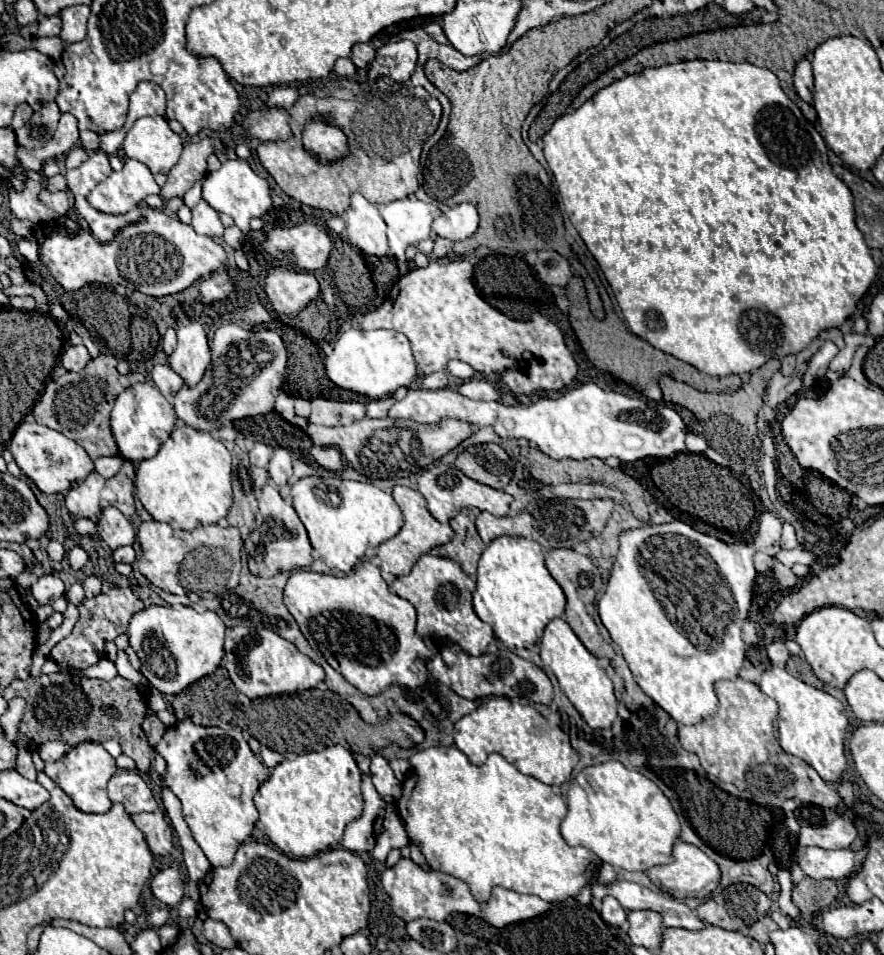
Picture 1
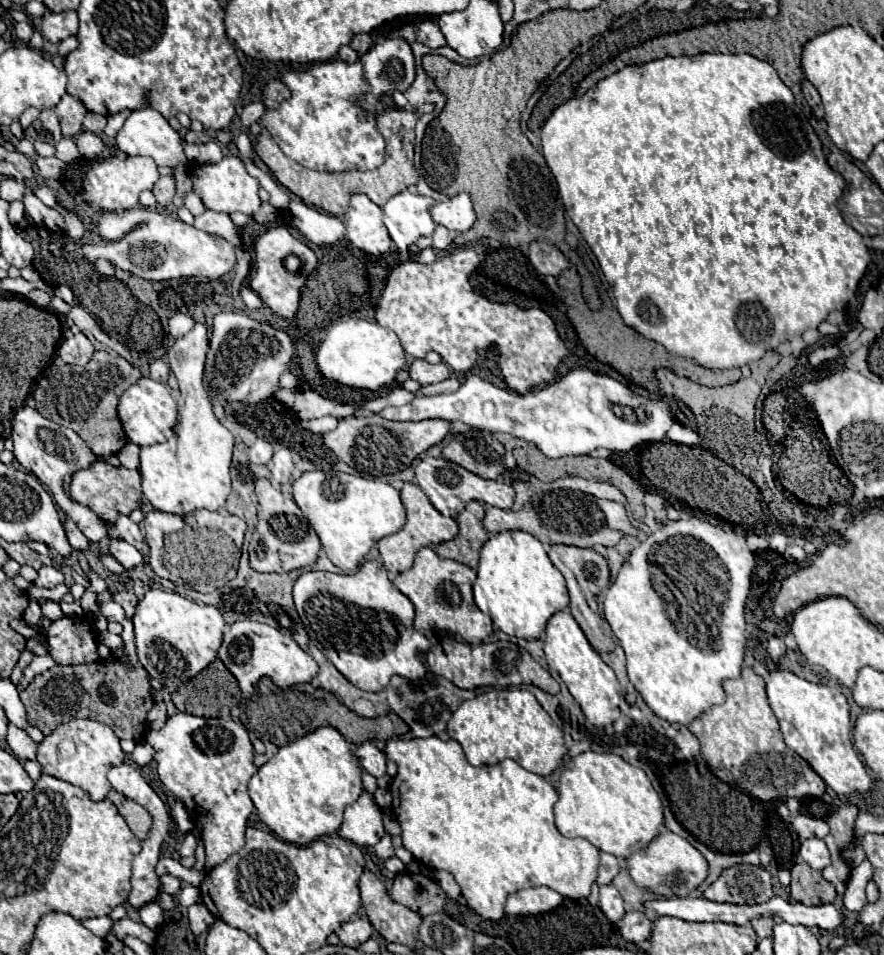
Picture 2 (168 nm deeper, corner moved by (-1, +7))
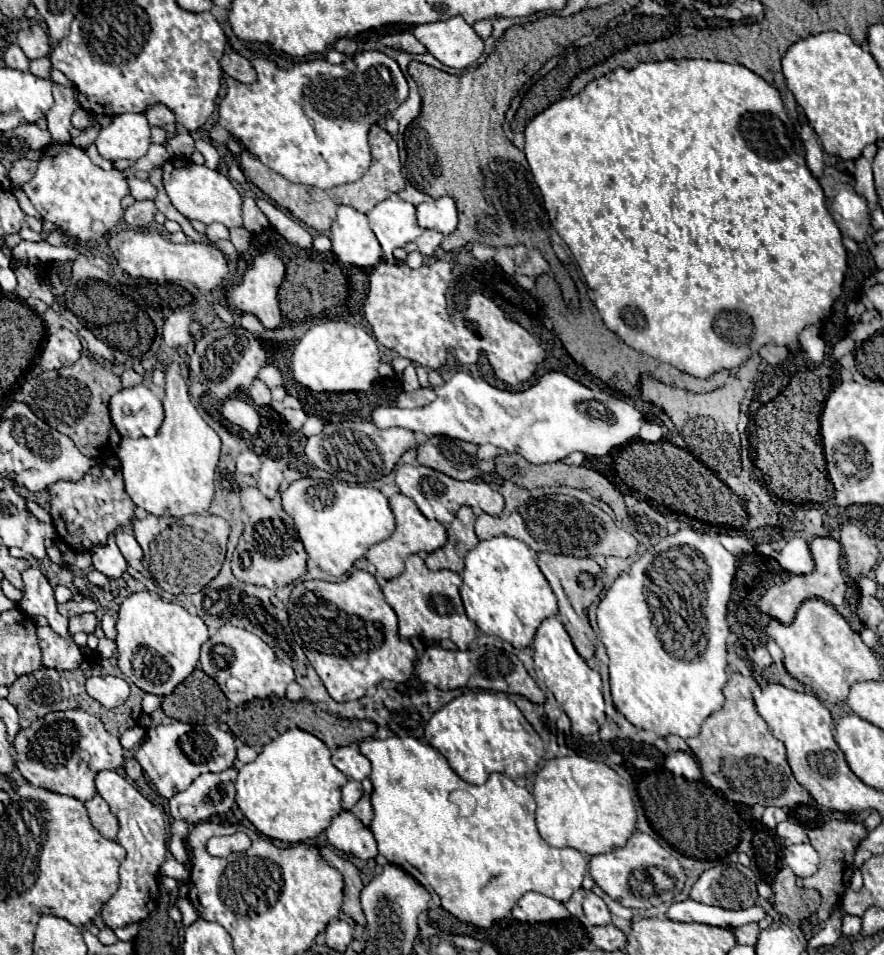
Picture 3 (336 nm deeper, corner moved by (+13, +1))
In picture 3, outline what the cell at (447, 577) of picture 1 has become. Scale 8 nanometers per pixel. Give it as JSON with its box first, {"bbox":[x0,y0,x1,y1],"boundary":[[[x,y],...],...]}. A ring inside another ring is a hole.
{"bbox":[382,555,476,651],"boundary":[[[410,555],[406,559],[406,567],[402,575],[386,581],[382,587],[388,605],[398,615],[400,637],[422,637],[426,641],[442,641],[450,639],[460,651],[468,649],[468,645],[476,639],[476,625],[466,617],[462,601],[460,601],[460,575],[454,571],[430,571],[420,555]]]}

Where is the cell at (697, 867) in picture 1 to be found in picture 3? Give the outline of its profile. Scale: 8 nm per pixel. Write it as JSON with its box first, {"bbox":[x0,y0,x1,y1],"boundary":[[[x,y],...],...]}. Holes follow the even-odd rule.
{"bbox":[590,831,686,909],"boundary":[[[640,831],[632,833],[622,849],[592,857],[590,875],[614,901],[634,909],[648,909],[660,903],[672,903],[686,883],[686,873],[676,857],[672,857],[654,837]]]}

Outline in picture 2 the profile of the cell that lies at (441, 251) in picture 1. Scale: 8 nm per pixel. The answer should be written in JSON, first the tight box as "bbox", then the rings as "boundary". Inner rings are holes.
{"bbox":[434,225,458,251],"boundary":[[[438,225],[436,231],[434,231],[434,249],[436,249],[436,251],[448,249],[456,235],[458,235],[456,231],[450,231],[450,229],[446,229],[444,225]]]}

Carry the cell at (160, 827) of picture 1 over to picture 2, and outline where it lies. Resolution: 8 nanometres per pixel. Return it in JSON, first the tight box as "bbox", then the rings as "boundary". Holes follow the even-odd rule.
{"bbox":[106,789,152,839],"boundary":[[[114,789],[106,795],[106,799],[110,799],[110,801],[118,807],[118,813],[124,817],[124,821],[126,821],[128,827],[130,827],[130,831],[132,831],[138,839],[144,839],[144,837],[148,835],[148,831],[150,831],[150,827],[152,827],[152,819],[150,819],[150,813],[148,813],[142,805],[138,805],[138,803],[134,803],[134,801],[130,801],[130,799],[126,799],[124,795],[116,793]]]}

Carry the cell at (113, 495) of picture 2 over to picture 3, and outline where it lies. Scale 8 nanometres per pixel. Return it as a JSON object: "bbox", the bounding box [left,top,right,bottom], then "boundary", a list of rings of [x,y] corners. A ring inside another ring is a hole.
{"bbox":[48,465,134,551],"boundary":[[[96,465],[80,481],[58,481],[48,487],[52,497],[52,521],[58,535],[74,551],[90,551],[94,545],[104,545],[106,537],[134,517],[134,503],[124,491],[120,469]]]}

